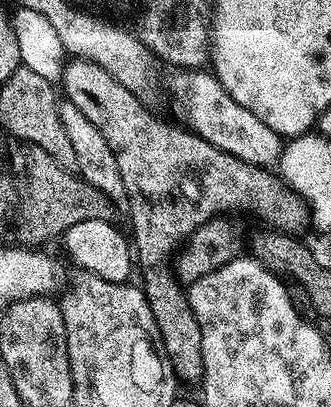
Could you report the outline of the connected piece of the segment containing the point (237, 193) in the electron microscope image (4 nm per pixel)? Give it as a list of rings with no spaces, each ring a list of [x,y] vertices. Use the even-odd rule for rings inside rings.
[[[73,58],[66,63],[65,71],[61,74],[60,83],[62,85],[65,84],[65,92],[63,88],[63,96],[68,103],[74,104],[75,106],[79,106],[79,110],[83,110],[83,118],[87,118],[87,122],[91,122],[91,126],[95,126],[95,130],[99,130],[99,134],[103,134],[103,138],[107,138],[107,146],[111,146],[111,150],[115,154],[115,162],[119,162],[119,178],[123,178],[123,186],[127,190],[127,209],[129,208],[129,220],[131,223],[133,223],[133,232],[131,231],[131,242],[132,245],[135,247],[135,260],[136,263],[139,265],[139,272],[141,268],[141,280],[140,283],[143,285],[143,291],[145,294],[145,297],[147,298],[147,302],[151,306],[151,314],[153,315],[152,323],[157,327],[159,330],[159,334],[161,335],[161,341],[163,342],[163,346],[165,347],[165,356],[169,361],[171,362],[171,366],[173,367],[173,372],[177,375],[178,381],[185,382],[185,380],[197,380],[200,381],[202,377],[205,375],[205,371],[203,370],[203,346],[201,345],[201,331],[199,330],[199,322],[195,318],[195,310],[191,306],[191,302],[189,301],[189,294],[188,291],[183,287],[183,284],[181,280],[179,279],[176,271],[175,271],[175,257],[178,255],[179,249],[182,247],[183,244],[183,238],[187,238],[189,235],[191,235],[192,232],[195,231],[196,228],[199,226],[203,226],[206,224],[209,220],[212,220],[213,217],[219,216],[222,214],[229,214],[232,213],[232,208],[265,208],[265,220],[267,223],[266,225],[272,226],[276,231],[278,232],[284,232],[286,234],[301,234],[301,231],[304,230],[306,227],[307,229],[310,227],[311,224],[311,217],[307,211],[306,205],[302,203],[302,201],[299,199],[296,192],[293,191],[292,188],[289,187],[288,184],[285,183],[285,181],[281,178],[280,175],[276,171],[270,170],[268,167],[262,166],[260,164],[248,164],[247,162],[243,162],[239,158],[235,158],[231,154],[227,154],[223,150],[219,150],[215,146],[211,146],[211,142],[207,142],[203,138],[199,138],[194,132],[190,131],[188,127],[182,126],[180,123],[172,122],[173,124],[168,124],[165,120],[160,120],[159,117],[156,116],[155,113],[152,112],[151,109],[148,108],[147,105],[144,104],[143,101],[140,100],[138,93],[134,91],[134,89],[128,88],[127,86],[123,86],[121,83],[119,83],[115,78],[111,78],[111,74],[107,74],[107,70],[103,70],[103,66],[99,66],[95,62],[91,62],[90,60],[86,60],[84,58]]]

